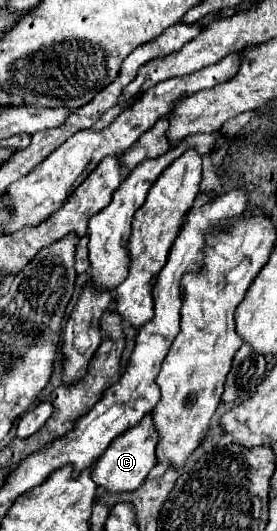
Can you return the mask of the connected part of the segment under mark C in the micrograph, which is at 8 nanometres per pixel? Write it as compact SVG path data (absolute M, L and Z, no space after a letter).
M147 412L147 416L143 416L141 422L137 422L133 428L129 428L127 432L117 436L109 444L109 448L99 456L99 460L97 460L97 464L93 466L93 472L91 472L93 482L99 488L109 490L109 492L137 490L143 484L143 480L147 478L149 470L157 464L157 458L155 458L157 438L159 438L159 434L157 434L157 428L153 424L151 412Z

